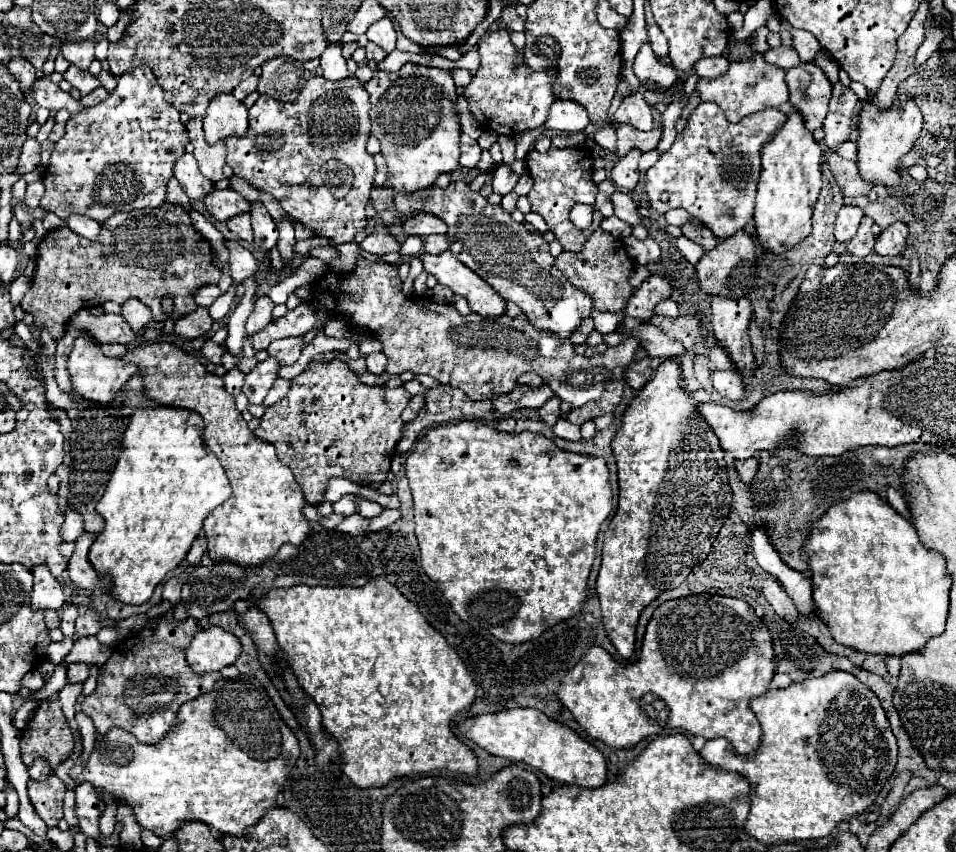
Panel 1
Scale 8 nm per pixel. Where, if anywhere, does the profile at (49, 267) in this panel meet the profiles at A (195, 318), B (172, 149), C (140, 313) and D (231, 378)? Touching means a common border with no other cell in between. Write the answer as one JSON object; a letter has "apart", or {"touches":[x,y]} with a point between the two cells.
{"A":{"touches":[186,314]},"B":{"touches":[132,210]},"C":{"touches":[141,302]},"D":"apart"}

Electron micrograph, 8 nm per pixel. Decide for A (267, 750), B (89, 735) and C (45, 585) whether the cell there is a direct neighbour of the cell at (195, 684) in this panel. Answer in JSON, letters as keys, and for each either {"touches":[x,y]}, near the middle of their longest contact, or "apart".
{"A":{"touches":[170,726]},"B":{"touches":[92,722]},"C":"apart"}

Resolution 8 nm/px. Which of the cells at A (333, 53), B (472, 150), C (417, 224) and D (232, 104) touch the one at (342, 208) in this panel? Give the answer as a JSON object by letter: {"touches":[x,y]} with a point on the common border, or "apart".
{"A":{"touches":[335,79]},"B":"apart","C":"apart","D":{"touches":[245,131]}}

